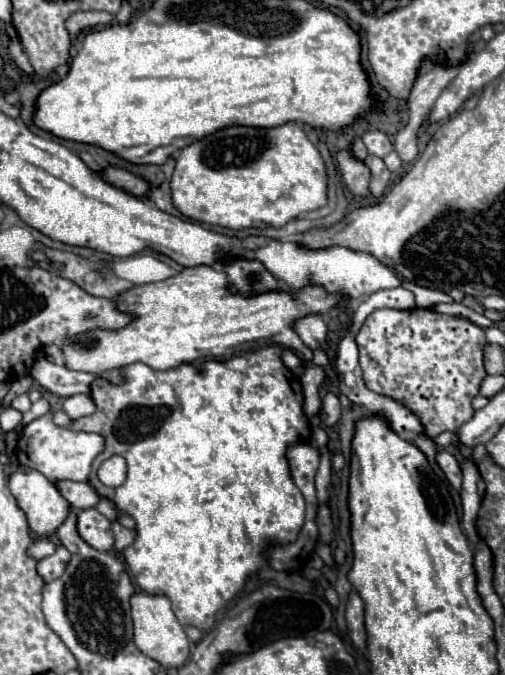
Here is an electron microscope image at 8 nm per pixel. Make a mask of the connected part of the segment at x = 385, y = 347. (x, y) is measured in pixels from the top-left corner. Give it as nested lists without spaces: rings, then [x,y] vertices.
[[[376,310],[362,324],[356,344],[360,348],[360,368],[364,372],[366,386],[372,392],[388,396],[410,412],[414,412],[422,426],[424,434],[436,438],[438,434],[452,430],[458,432],[474,416],[472,400],[480,392],[482,380],[488,376],[484,368],[484,348],[488,346],[484,328],[476,326],[468,318],[448,316],[434,310]]]

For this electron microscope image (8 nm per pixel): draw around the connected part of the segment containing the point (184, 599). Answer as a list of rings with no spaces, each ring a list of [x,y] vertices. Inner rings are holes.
[[[266,346],[258,348],[254,352],[246,352],[240,356],[232,356],[226,362],[220,360],[208,360],[202,366],[192,366],[188,362],[156,372],[152,368],[146,368],[146,364],[130,364],[122,368],[124,382],[112,384],[106,378],[96,378],[90,384],[90,398],[96,404],[96,412],[90,416],[82,416],[72,422],[72,430],[84,430],[84,432],[98,432],[106,440],[106,450],[92,462],[90,472],[90,486],[102,496],[112,500],[120,512],[132,516],[136,520],[136,540],[122,550],[122,556],[128,566],[128,574],[136,580],[140,590],[148,594],[166,594],[172,600],[172,610],[182,626],[196,626],[198,630],[210,630],[214,626],[216,612],[226,606],[242,588],[250,572],[258,570],[260,564],[264,564],[264,550],[270,544],[288,544],[294,542],[300,526],[304,524],[304,496],[298,490],[298,486],[292,482],[288,460],[286,460],[286,448],[292,442],[306,442],[310,438],[310,424],[302,412],[302,386],[300,380],[296,380],[294,372],[288,370],[282,362],[282,346]],[[110,456],[122,456],[128,462],[128,478],[118,488],[108,488],[96,478],[98,466],[108,460]]]

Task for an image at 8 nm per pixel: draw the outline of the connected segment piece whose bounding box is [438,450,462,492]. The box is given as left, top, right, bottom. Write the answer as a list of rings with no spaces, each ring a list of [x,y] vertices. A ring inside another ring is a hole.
[[[440,450],[438,452],[438,464],[444,470],[446,478],[450,480],[450,484],[460,492],[462,490],[462,468],[460,468],[460,462],[450,452]]]

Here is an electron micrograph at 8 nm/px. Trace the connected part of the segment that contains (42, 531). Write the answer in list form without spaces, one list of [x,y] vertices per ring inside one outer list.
[[[18,468],[12,476],[10,476],[10,492],[18,502],[18,508],[26,514],[28,518],[28,526],[34,534],[38,536],[52,536],[58,526],[68,518],[70,514],[70,504],[68,500],[58,492],[58,488],[46,480],[40,472],[30,470],[30,468]]]

